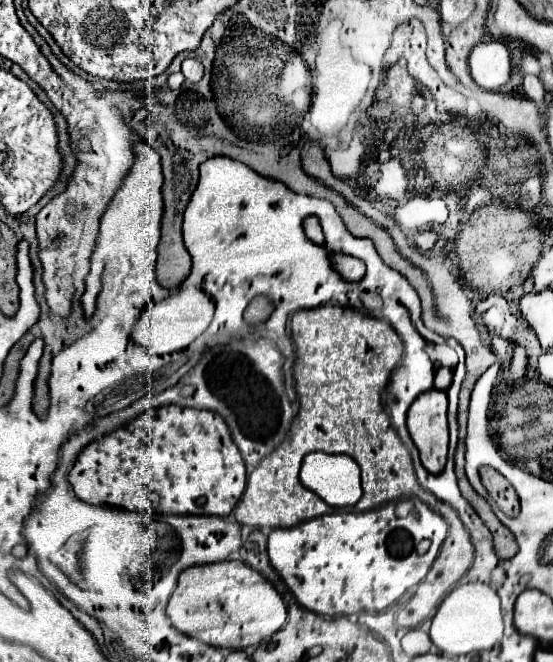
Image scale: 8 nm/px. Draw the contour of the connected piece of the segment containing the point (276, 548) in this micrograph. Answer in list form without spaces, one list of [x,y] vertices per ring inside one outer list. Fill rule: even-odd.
[[[420,500],[414,502],[414,508],[406,518],[398,518],[394,514],[394,502],[390,502],[368,512],[334,512],[306,520],[294,528],[276,528],[268,536],[268,556],[274,570],[282,576],[286,586],[306,610],[328,616],[354,614],[364,610],[382,612],[426,576],[440,544],[446,538],[446,528],[448,526],[444,518]],[[424,538],[430,540],[430,548],[424,556],[418,556],[416,544]]]

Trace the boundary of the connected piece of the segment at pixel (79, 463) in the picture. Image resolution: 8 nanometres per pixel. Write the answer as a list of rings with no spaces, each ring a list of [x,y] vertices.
[[[162,406],[90,442],[76,458],[68,476],[74,494],[96,506],[114,506],[148,514],[210,514],[228,516],[246,486],[246,468],[232,442],[226,422],[212,410]]]

